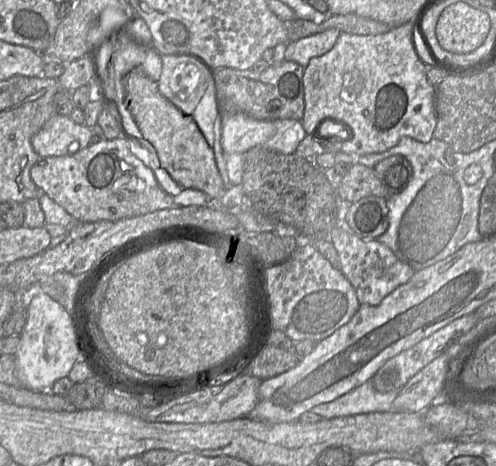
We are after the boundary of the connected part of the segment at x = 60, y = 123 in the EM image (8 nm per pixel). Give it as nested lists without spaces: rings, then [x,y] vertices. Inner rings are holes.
[[[55,113],[31,143],[40,157],[72,155],[95,140],[92,128],[75,123],[69,116]]]

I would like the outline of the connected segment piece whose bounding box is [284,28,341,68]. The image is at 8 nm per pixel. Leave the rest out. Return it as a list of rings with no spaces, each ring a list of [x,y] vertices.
[[[330,28],[320,33],[301,37],[286,44],[285,58],[305,68],[311,58],[319,57],[330,51],[335,45],[341,31]]]

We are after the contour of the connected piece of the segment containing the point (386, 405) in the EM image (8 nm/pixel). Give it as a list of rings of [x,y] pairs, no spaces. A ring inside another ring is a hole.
[[[370,381],[342,395],[341,397],[311,409],[312,413],[324,419],[391,411],[398,391],[378,392]]]

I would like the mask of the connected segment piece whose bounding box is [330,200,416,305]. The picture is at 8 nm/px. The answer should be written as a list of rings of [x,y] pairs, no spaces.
[[[338,200],[330,242],[338,253],[340,271],[355,289],[360,305],[377,305],[397,287],[408,282],[416,271],[398,259],[386,245],[376,239],[364,239],[355,234],[345,220],[348,207],[347,202]]]

